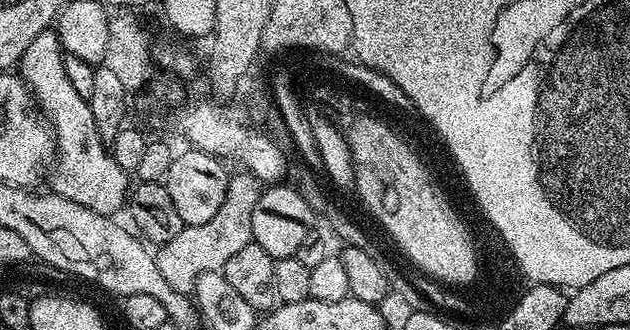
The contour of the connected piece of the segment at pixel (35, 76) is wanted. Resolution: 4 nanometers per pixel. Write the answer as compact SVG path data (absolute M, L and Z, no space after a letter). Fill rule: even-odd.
M54 29L41 32L25 52L17 67L24 82L31 87L40 110L55 132L57 157L49 174L50 189L62 198L73 200L98 214L118 215L118 210L128 205L128 171L117 164L108 143L103 142L97 123L93 120L90 104L83 99L66 71L65 51Z

